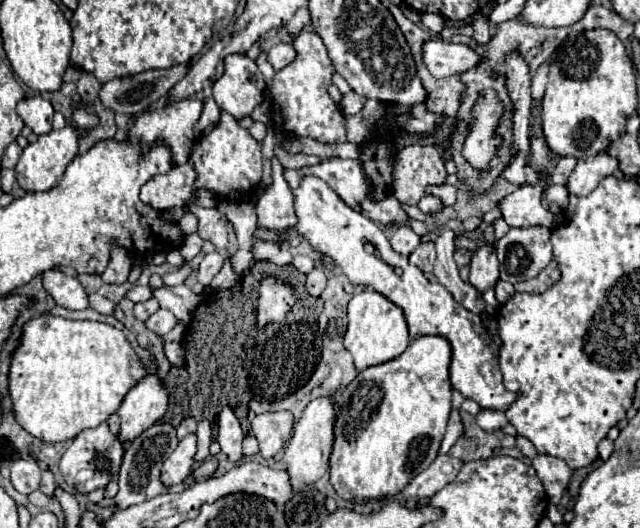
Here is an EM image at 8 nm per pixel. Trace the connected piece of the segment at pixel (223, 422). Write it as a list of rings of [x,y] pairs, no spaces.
[[[224,407],[218,417],[218,443],[222,447],[222,453],[226,453],[226,457],[232,463],[244,457],[242,439],[244,439],[244,431],[240,427],[240,421],[230,411],[230,407]]]

